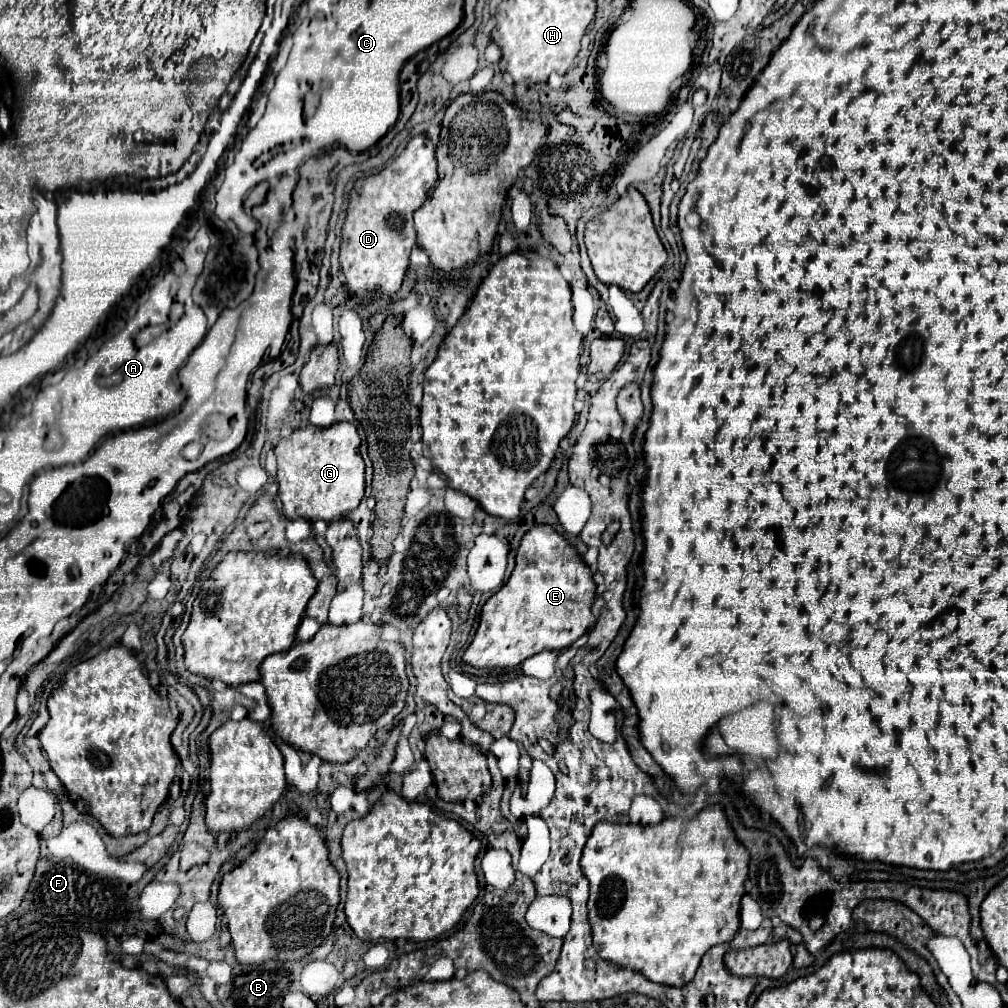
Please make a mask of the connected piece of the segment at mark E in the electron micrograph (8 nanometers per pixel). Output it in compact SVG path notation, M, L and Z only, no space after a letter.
M549 524L533 526L521 540L515 558L515 570L507 584L503 584L483 606L477 634L463 654L463 662L473 668L509 668L521 664L525 658L543 650L563 650L581 638L589 626L595 624L591 606L595 602L593 572L581 560L577 550L557 534Z

